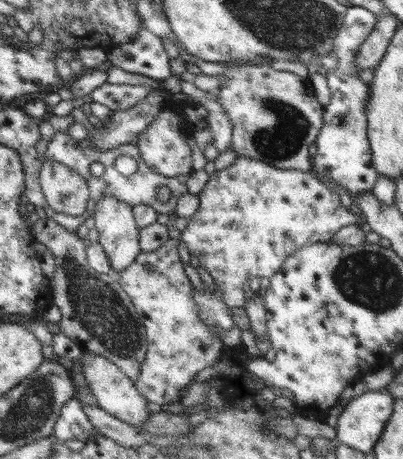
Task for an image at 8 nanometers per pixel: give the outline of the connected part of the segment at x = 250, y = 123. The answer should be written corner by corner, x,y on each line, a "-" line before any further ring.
265,62
229,64
220,76
225,83
216,90
216,101
222,106
231,123
230,146
233,147
233,151
239,156
257,159
283,170
300,170
315,175
307,148
316,139
323,121
322,107
313,96
309,80
305,77
295,76
291,72
275,71

